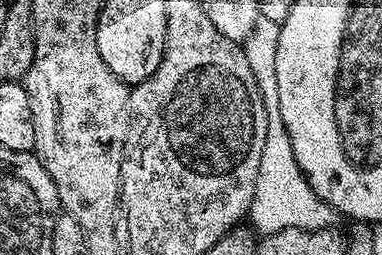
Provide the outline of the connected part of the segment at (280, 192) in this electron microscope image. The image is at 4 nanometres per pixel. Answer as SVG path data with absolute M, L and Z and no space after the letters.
M260 19L243 42L245 57L255 74L263 106L267 110L267 138L263 142L263 154L259 158L259 174L255 182L255 194L251 198L248 223L254 233L262 237L275 234L288 228L306 228L308 232L318 232L320 228L333 228L334 208L309 185L299 162L295 160L295 150L291 148L291 134L279 114L279 81L275 79L275 50L279 50L280 24Z

